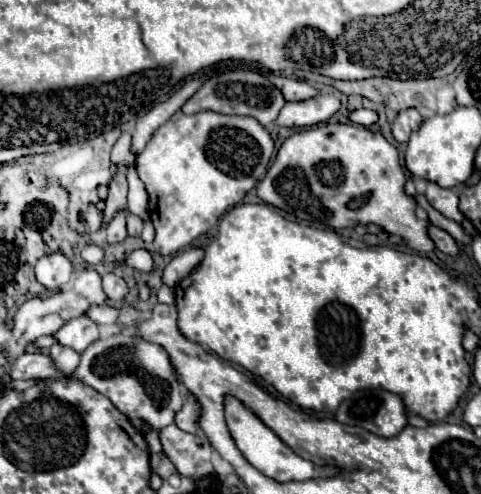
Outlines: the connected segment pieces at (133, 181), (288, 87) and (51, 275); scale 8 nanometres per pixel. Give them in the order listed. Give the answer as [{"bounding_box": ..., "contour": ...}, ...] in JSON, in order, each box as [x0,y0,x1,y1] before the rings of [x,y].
[{"bounding_box":[128,166,148,220],"contour":[[[130,166],[128,168],[128,212],[140,216],[142,220],[148,220],[148,194],[146,188],[142,184],[142,180],[136,174],[136,168]]]},{"bounding_box":[268,74,316,100],"contour":[[[268,74],[268,78],[284,94],[286,100],[308,100],[308,98],[316,96],[316,88],[312,88],[304,80],[284,78],[284,76],[276,76],[276,74]]]},{"bounding_box":[36,254,72,292],"contour":[[[50,254],[42,256],[36,262],[36,278],[42,282],[48,290],[58,292],[72,276],[72,262],[64,254]]]}]

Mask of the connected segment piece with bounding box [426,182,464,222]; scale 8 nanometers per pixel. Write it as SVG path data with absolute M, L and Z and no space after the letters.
M428 182L426 198L428 198L428 202L430 202L438 212L442 212L446 218L456 220L456 222L460 222L460 220L464 218L464 214L458 210L458 196L456 196L454 190L440 188L438 184Z

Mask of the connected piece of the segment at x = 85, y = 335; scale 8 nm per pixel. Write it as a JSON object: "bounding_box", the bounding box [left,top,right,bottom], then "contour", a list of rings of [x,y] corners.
{"bounding_box":[54,316,98,352],"contour":[[[86,316],[72,318],[60,330],[54,332],[54,338],[62,346],[68,346],[76,352],[84,352],[84,348],[98,340],[98,326]]]}

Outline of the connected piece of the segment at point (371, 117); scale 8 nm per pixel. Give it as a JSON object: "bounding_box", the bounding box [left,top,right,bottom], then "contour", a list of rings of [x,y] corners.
{"bounding_box":[350,108,378,126],"contour":[[[360,108],[360,110],[354,110],[350,114],[350,120],[356,122],[356,124],[362,124],[362,126],[372,126],[376,120],[378,120],[378,114],[374,110],[366,110],[366,108]]]}

